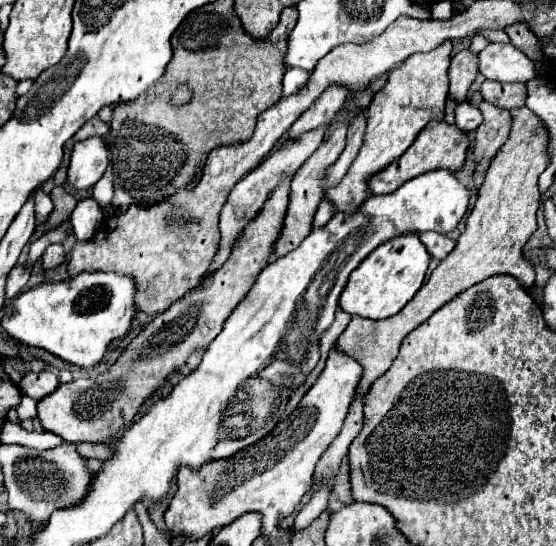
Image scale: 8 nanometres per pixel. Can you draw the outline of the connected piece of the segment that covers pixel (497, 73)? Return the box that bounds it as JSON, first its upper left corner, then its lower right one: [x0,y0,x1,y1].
[479,43,535,81]

